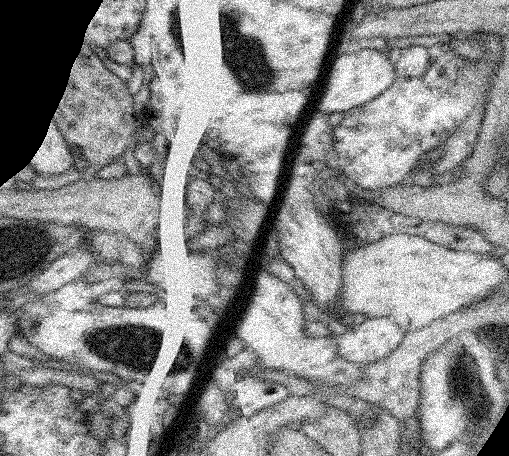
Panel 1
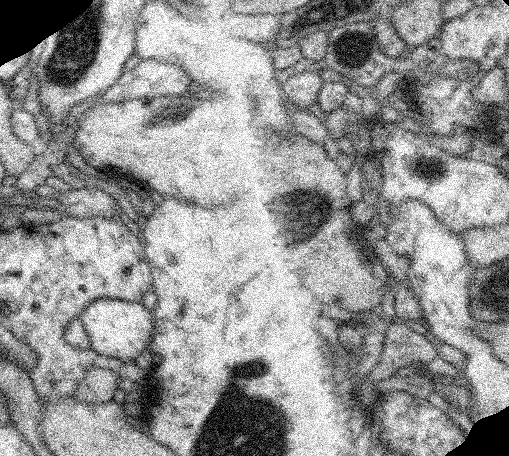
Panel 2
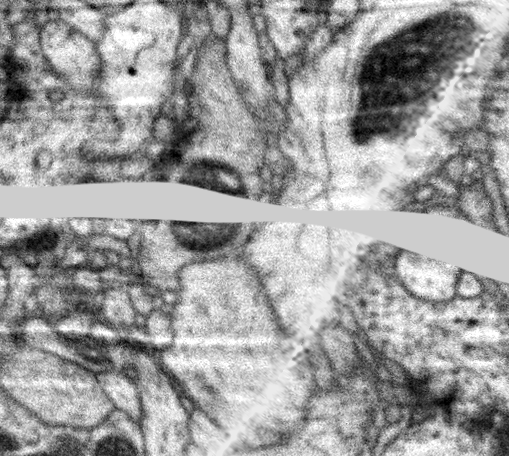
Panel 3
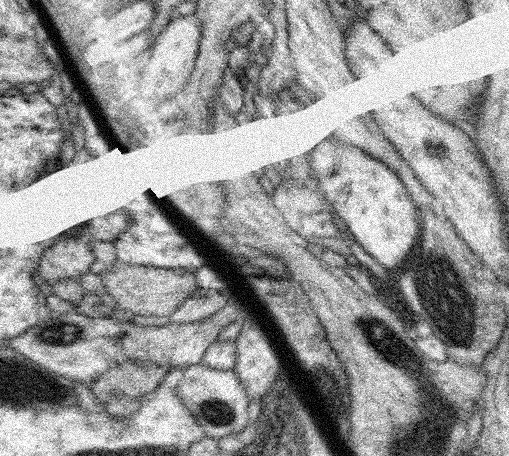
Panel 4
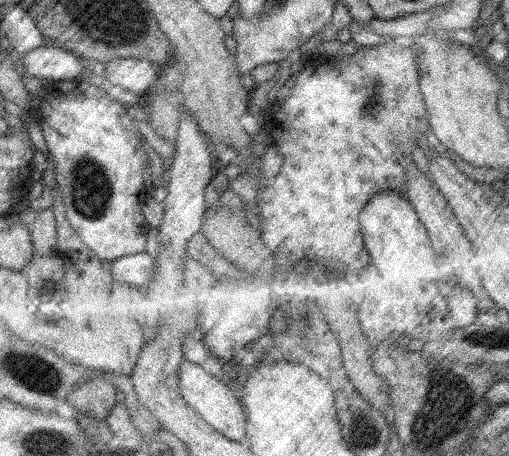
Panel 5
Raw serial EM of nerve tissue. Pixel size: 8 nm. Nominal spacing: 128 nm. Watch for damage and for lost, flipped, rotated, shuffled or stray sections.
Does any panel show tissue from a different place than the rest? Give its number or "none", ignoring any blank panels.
none

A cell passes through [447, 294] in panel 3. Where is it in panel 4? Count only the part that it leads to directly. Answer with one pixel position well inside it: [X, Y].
[370, 199]

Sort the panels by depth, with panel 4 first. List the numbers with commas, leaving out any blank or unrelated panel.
4, 5, 1, 2, 3

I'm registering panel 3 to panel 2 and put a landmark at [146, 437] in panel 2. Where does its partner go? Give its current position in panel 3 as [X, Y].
[487, 130]

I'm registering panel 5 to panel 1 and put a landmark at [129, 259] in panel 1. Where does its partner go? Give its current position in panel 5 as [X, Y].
[166, 116]

